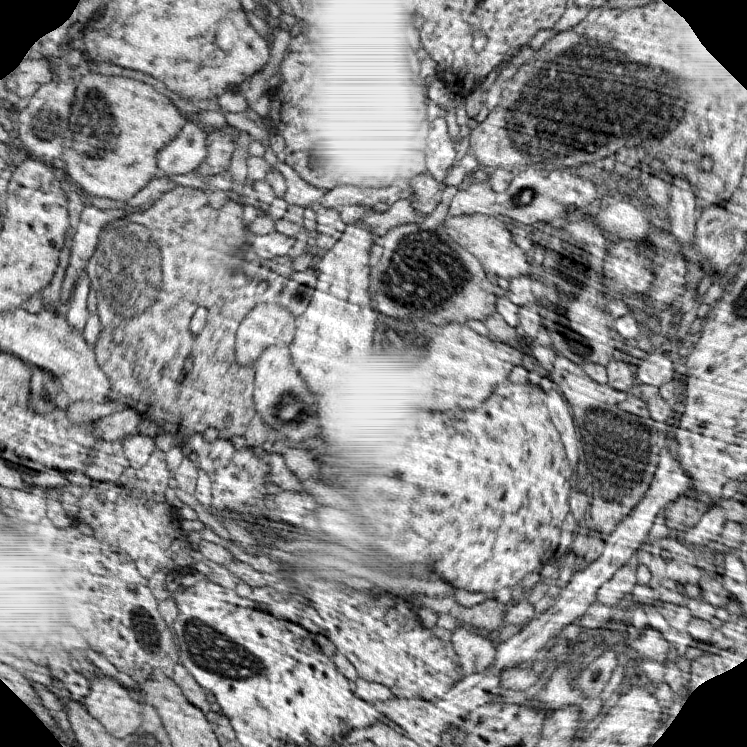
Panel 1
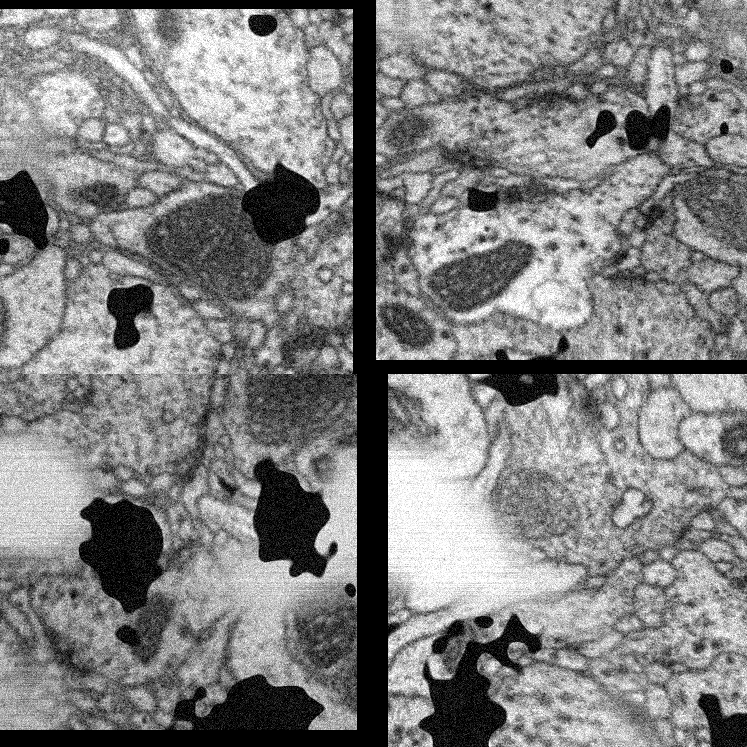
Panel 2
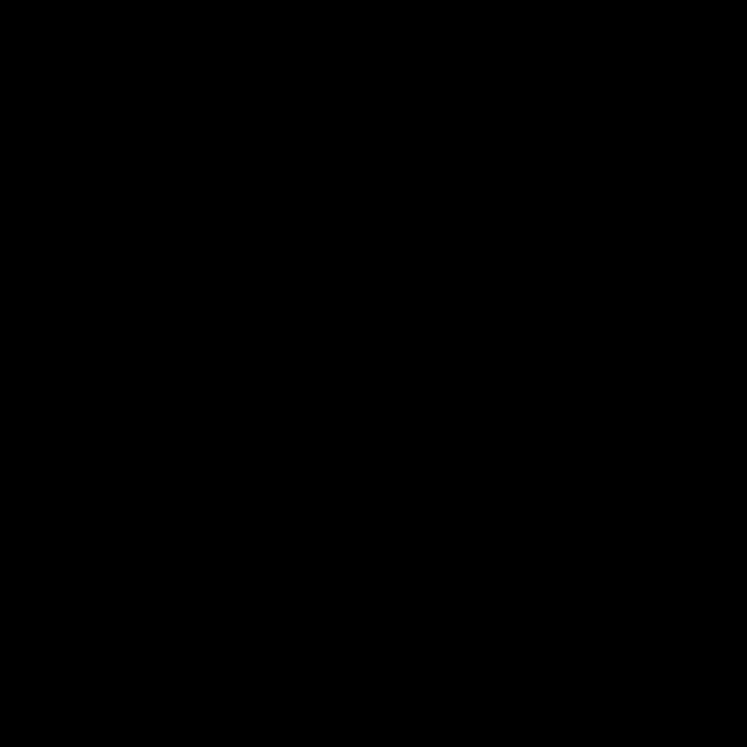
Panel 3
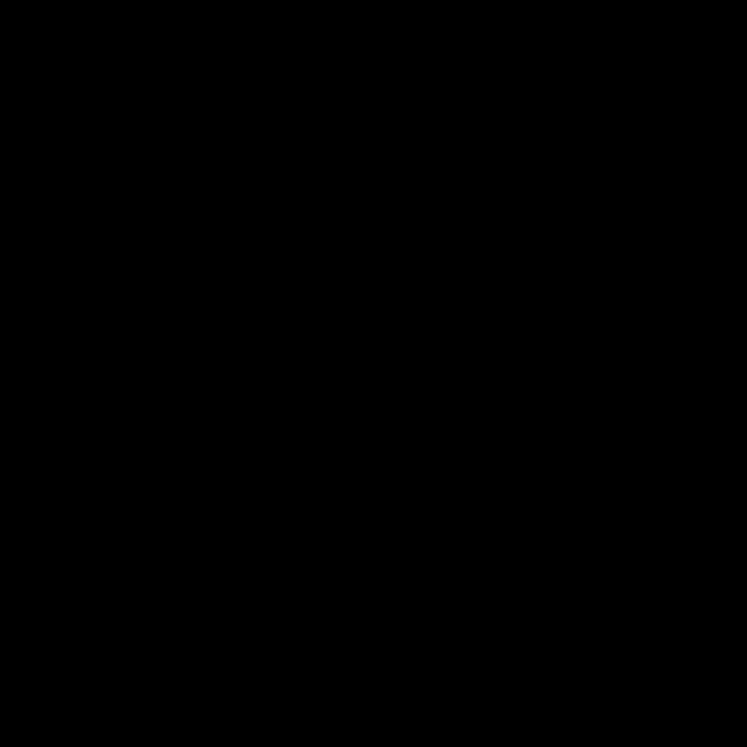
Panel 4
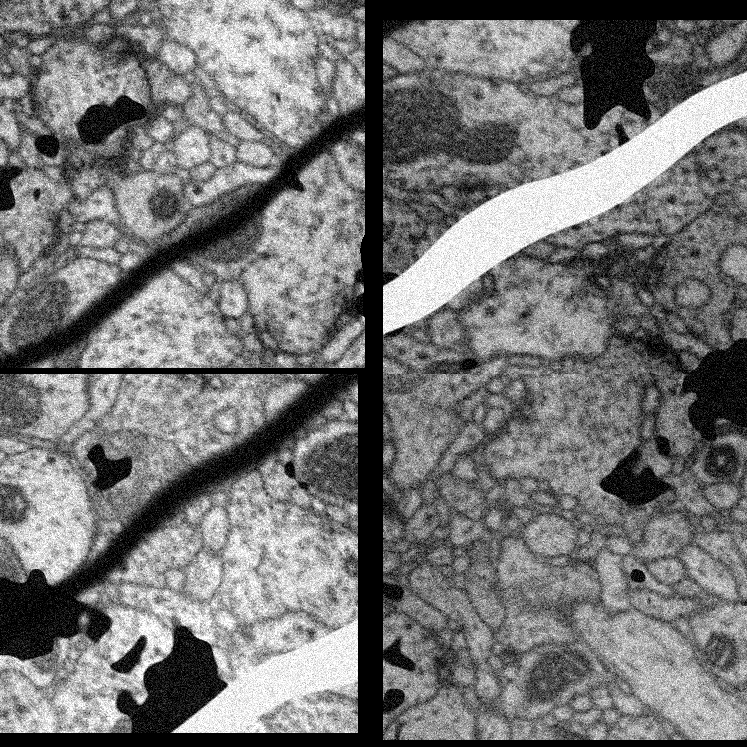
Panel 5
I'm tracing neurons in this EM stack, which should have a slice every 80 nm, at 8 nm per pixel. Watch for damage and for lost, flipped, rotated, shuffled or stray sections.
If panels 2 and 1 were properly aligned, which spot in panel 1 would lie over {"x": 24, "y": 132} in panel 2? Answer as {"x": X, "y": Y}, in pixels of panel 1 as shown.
{"x": 574, "y": 257}

